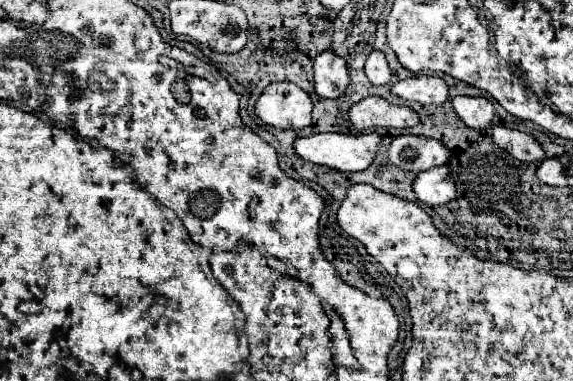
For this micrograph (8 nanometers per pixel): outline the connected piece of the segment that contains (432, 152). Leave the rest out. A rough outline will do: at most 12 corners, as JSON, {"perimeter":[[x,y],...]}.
{"perimeter":[[397,135],[387,161],[421,173],[445,165],[449,151],[437,139]]}

